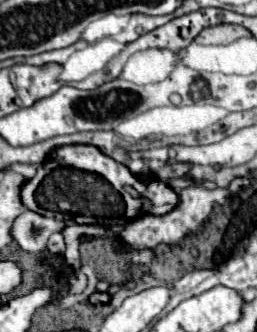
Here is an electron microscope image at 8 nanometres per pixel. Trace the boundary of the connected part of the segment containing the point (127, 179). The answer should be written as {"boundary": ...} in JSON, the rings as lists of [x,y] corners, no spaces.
{"boundary":[[[66,145],[58,147],[48,161],[38,167],[38,173],[24,185],[22,191],[22,203],[40,215],[56,217],[60,221],[74,221],[80,225],[104,225],[120,229],[128,221],[140,217],[140,215],[166,215],[178,205],[178,193],[174,187],[160,179],[142,179],[134,175],[126,165],[116,163],[112,157],[104,155],[98,147],[92,145]]]}

